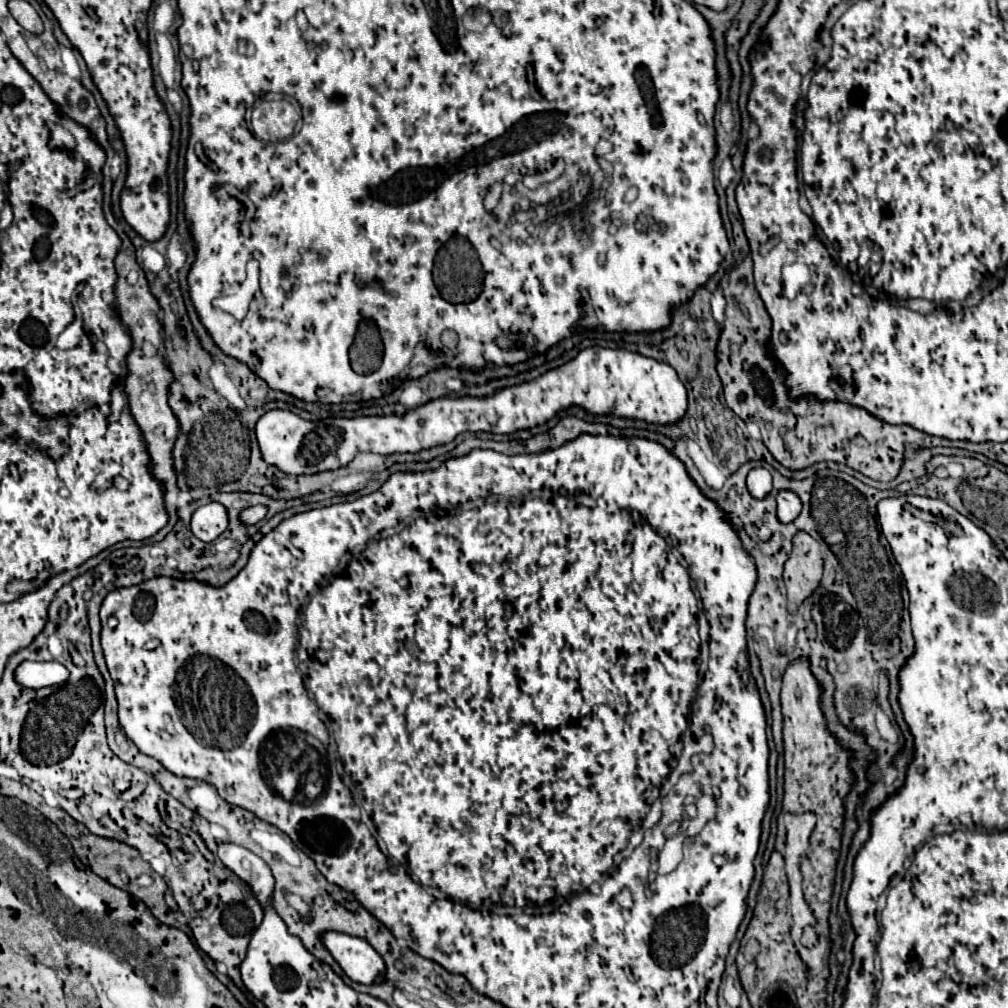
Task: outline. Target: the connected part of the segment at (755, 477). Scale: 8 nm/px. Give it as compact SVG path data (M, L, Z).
M753 468L746 477L746 484L755 498L765 498L773 488L771 474L765 468Z

